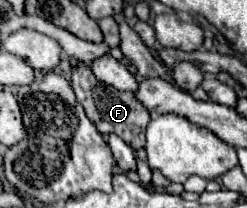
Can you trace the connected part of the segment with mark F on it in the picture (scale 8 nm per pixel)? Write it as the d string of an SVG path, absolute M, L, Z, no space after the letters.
M80 62L76 68L72 68L70 84L76 94L76 100L84 106L86 116L94 122L94 126L98 128L100 134L104 134L104 136L116 134L134 150L144 148L144 144L146 144L144 132L150 122L150 112L144 108L144 104L140 104L140 100L136 100L134 92L120 92L120 90L96 80L92 66L84 64L84 62Z

